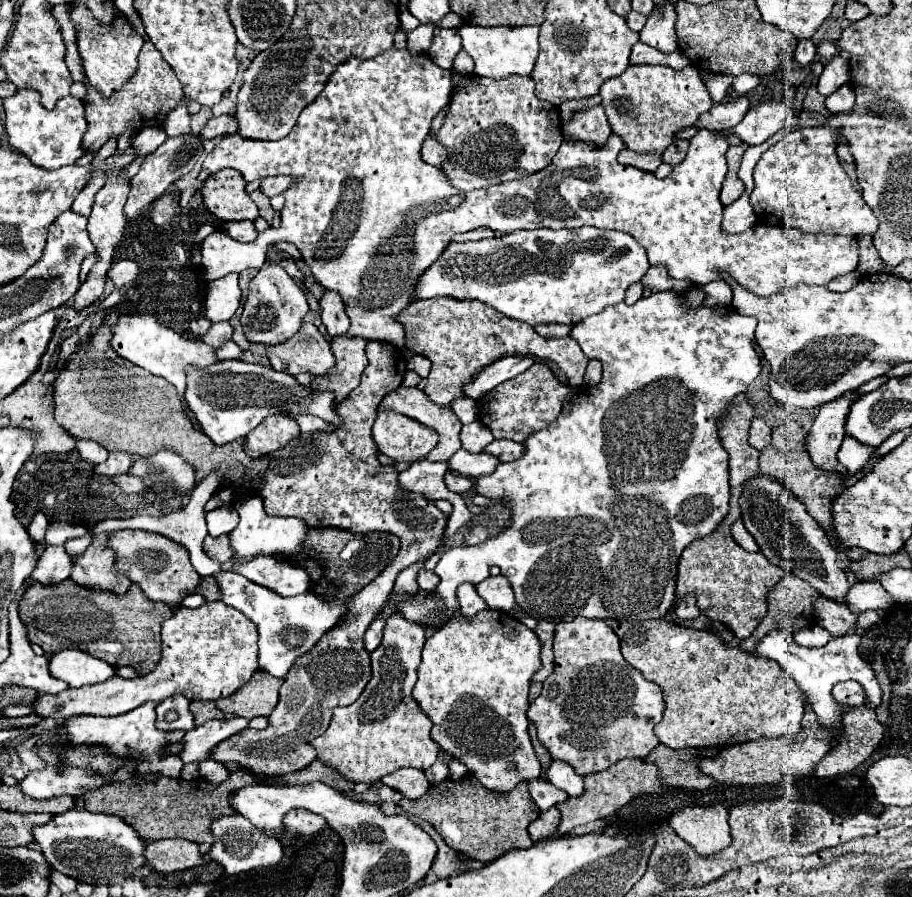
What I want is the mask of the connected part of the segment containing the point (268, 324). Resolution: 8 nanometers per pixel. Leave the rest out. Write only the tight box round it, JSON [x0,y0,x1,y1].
[240,263,310,345]

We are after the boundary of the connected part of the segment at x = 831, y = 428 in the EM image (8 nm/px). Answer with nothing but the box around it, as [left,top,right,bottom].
[808,391,860,473]

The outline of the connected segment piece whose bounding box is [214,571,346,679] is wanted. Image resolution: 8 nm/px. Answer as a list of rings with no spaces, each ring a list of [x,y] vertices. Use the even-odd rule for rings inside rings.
[[[220,571],[214,575],[214,579],[220,587],[222,601],[242,611],[250,621],[256,623],[258,635],[260,635],[258,639],[260,669],[278,679],[284,679],[294,659],[304,655],[346,613],[346,607],[342,601],[322,603],[314,591],[302,593],[298,597],[282,597],[276,591],[262,587],[258,583],[252,583],[244,575],[238,575],[234,571]]]

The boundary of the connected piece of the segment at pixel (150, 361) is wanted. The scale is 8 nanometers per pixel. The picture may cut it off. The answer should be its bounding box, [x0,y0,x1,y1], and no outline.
[112,313,244,403]

